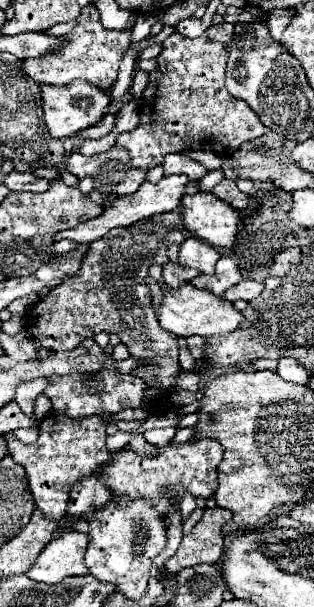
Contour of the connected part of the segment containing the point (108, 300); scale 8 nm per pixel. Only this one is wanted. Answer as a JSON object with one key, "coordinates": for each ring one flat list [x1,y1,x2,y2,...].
{"coordinates":[[178,211,152,215,132,227,112,229,104,239,96,239,96,243,88,245,80,275,72,275,72,279,54,287,24,315,24,329,50,351,70,351,84,337,94,337,100,331,118,333,122,343,130,347,130,355,140,359,140,367,132,373,146,379,156,389,172,389,180,373,178,341,160,327,152,307,150,287,144,281,148,279,148,267,154,263,166,265,168,247,180,245,186,235,184,217]]}

